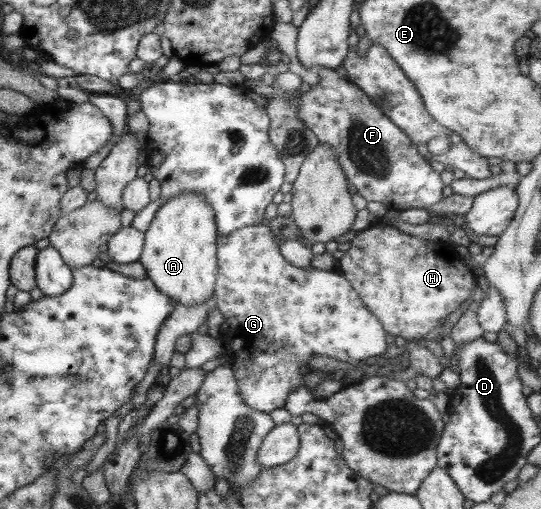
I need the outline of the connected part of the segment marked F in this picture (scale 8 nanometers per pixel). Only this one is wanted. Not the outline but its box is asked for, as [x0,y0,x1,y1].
[296,67,445,211]

